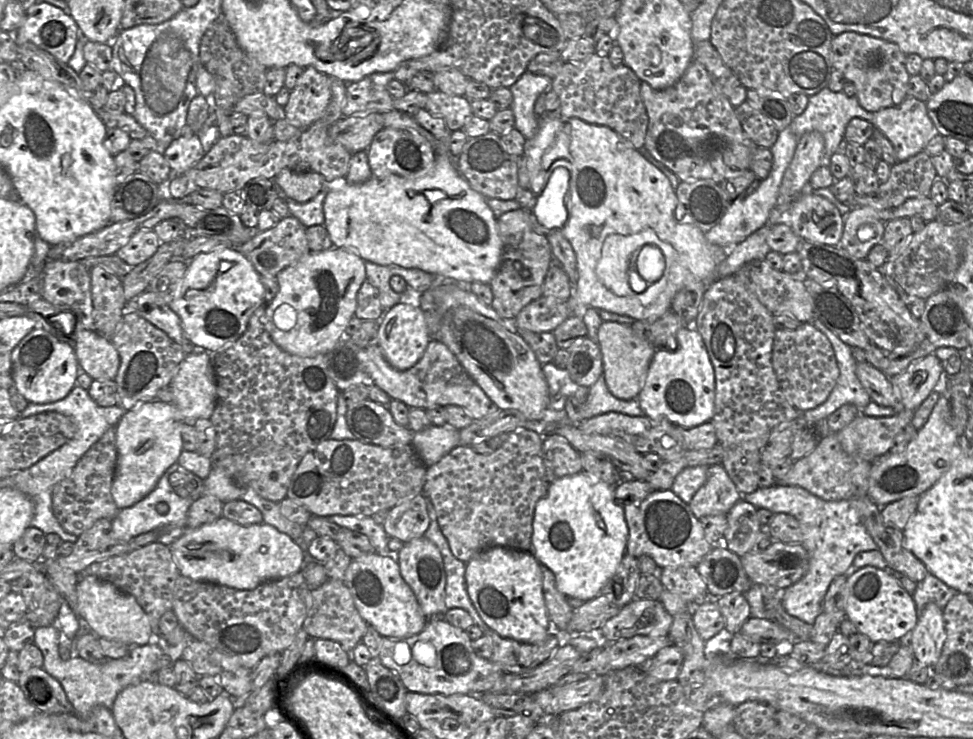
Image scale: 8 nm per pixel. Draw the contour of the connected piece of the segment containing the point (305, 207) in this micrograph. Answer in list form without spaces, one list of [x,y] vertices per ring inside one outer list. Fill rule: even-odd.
[[[324,181],[320,192],[306,203],[298,203],[286,196],[283,190],[274,182],[278,197],[288,206],[292,216],[297,218],[306,228],[314,225],[324,225],[323,203],[328,194],[327,181]]]

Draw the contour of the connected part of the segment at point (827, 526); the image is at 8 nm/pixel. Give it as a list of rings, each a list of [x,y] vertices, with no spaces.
[[[783,484],[758,488],[742,496],[757,509],[767,509],[774,514],[790,514],[799,521],[801,545],[810,557],[809,569],[798,582],[781,591],[780,599],[789,615],[813,626],[817,616],[823,612],[824,598],[832,581],[850,573],[853,560],[859,553],[878,549],[862,523],[860,501],[857,498],[826,501],[799,486]]]

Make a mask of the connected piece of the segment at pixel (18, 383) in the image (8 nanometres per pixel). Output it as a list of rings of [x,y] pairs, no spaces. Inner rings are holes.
[[[33,329],[11,351],[14,388],[29,403],[43,404],[62,400],[74,388],[79,364],[73,345],[58,340],[42,329]]]

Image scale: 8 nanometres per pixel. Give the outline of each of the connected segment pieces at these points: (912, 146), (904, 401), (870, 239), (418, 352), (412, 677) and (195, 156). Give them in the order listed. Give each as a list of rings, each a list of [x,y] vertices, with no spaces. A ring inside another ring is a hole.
[[[909,96],[897,106],[876,111],[872,124],[891,142],[898,162],[905,161],[923,151],[928,141],[939,134],[928,116],[926,102]]]
[[[932,353],[914,361],[891,379],[902,408],[915,411],[935,390],[942,377],[943,365]]]
[[[870,207],[854,208],[843,215],[844,229],[838,247],[857,259],[866,259],[870,250],[882,242],[885,222]]]
[[[400,302],[385,311],[380,319],[378,346],[386,361],[397,370],[412,368],[423,356],[429,342],[425,317],[420,307]]]
[[[443,616],[428,617],[424,629],[404,639],[382,637],[379,649],[373,656],[378,656],[387,668],[395,671],[408,691],[424,694],[483,694],[489,692],[501,676],[502,670],[491,660],[478,656],[472,647],[472,640],[461,628],[453,626]]]
[[[187,126],[184,134],[170,144],[163,156],[173,174],[181,175],[198,163],[205,154],[199,136]]]

